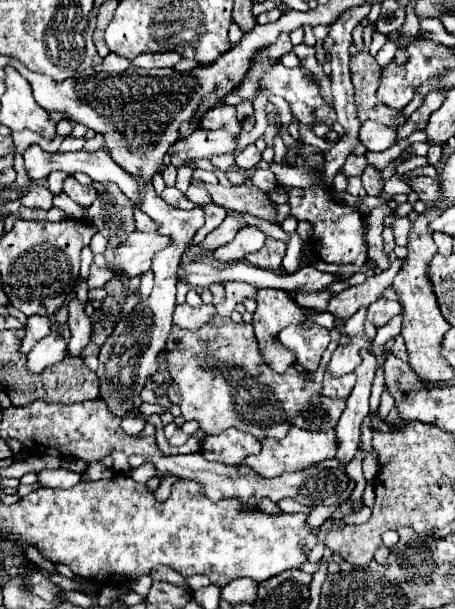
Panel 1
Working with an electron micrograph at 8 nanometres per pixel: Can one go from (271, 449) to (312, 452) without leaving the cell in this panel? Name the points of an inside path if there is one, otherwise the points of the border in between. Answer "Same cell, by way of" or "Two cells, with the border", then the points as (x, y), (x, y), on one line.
Same cell, by way of (295, 455)

